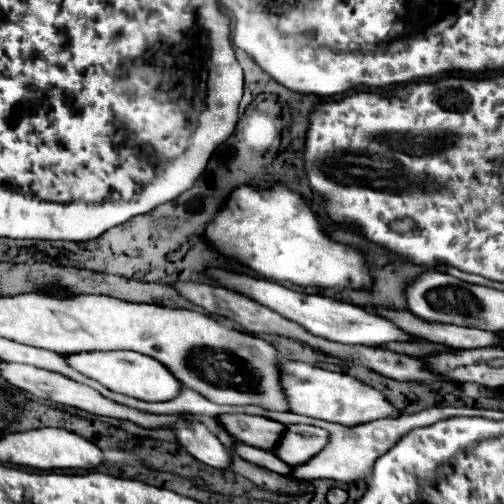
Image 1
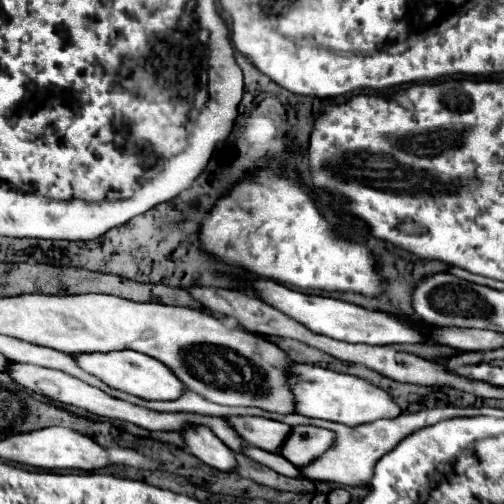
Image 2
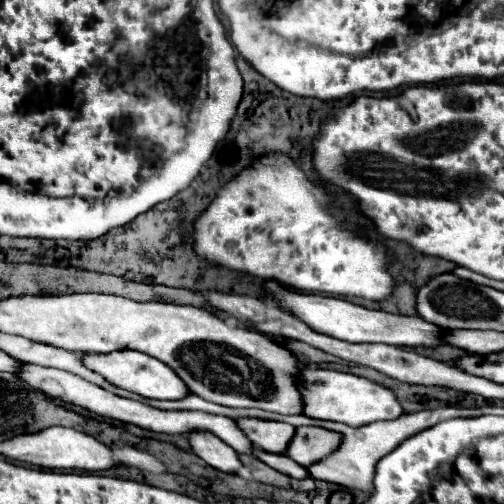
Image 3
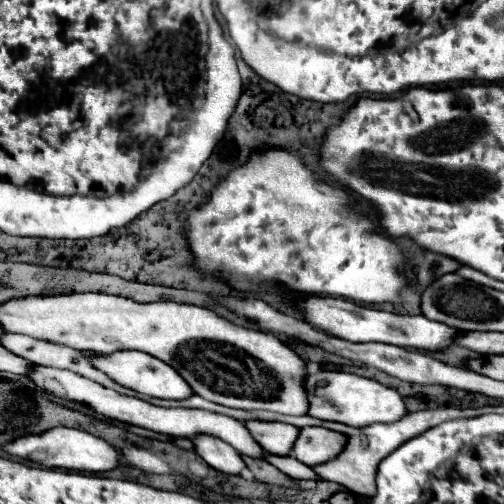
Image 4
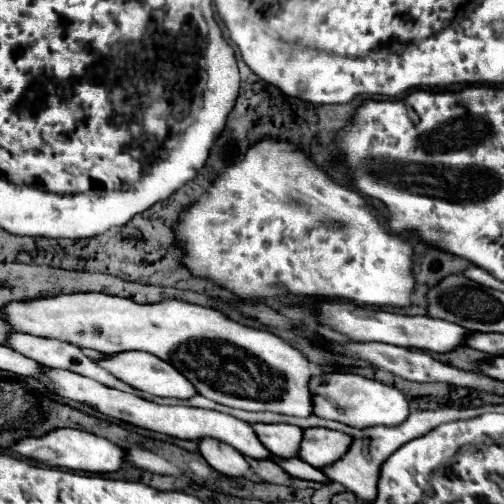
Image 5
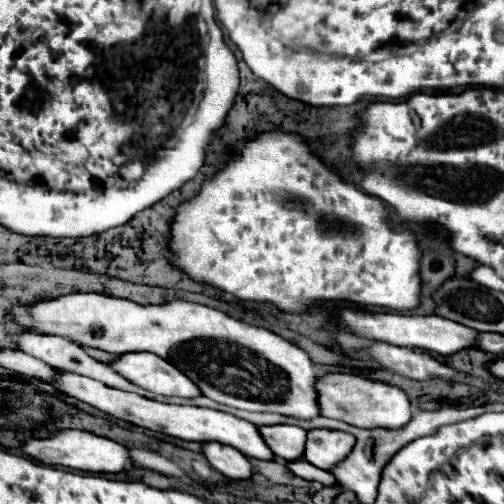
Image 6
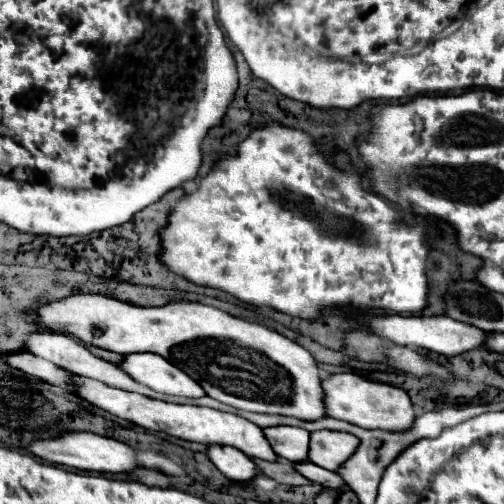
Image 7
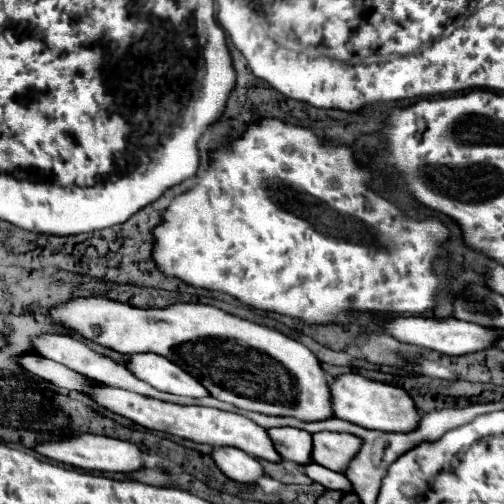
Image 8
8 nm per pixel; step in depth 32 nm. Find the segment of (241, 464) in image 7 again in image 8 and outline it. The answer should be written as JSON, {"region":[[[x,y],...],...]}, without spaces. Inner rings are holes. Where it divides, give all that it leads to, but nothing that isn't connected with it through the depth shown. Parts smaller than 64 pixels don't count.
{"region":[[[218,446],[212,450],[212,460],[234,482],[254,484],[264,474],[260,462],[238,448],[220,448]]]}

